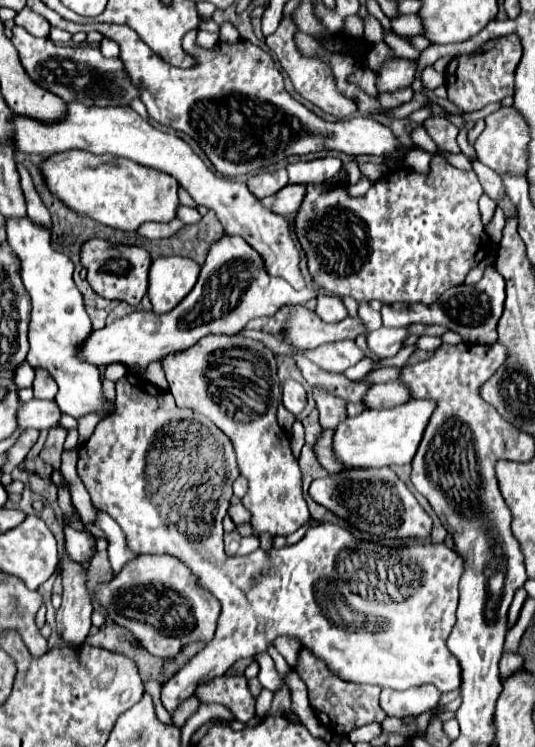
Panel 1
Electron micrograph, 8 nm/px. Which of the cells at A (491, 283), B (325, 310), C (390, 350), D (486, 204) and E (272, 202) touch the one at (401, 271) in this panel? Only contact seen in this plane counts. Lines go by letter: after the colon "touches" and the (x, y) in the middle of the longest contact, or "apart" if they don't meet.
A: touches (423, 302)
B: touches (331, 293)
C: apart
D: touches (480, 213)
E: touches (301, 202)

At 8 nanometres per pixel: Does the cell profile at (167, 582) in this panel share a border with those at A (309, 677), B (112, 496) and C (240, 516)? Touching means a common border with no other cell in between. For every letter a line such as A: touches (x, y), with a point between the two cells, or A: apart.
A: apart
B: touches (185, 563)
C: apart

